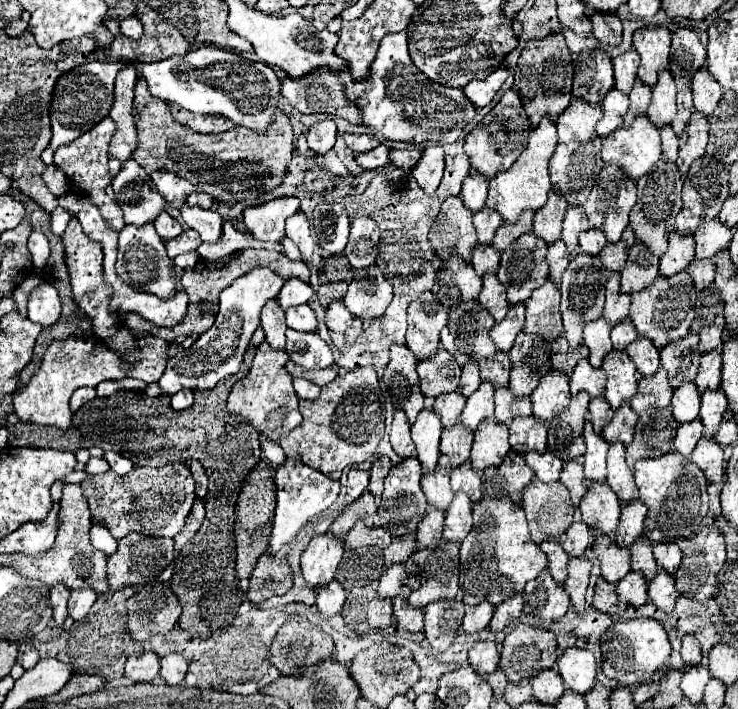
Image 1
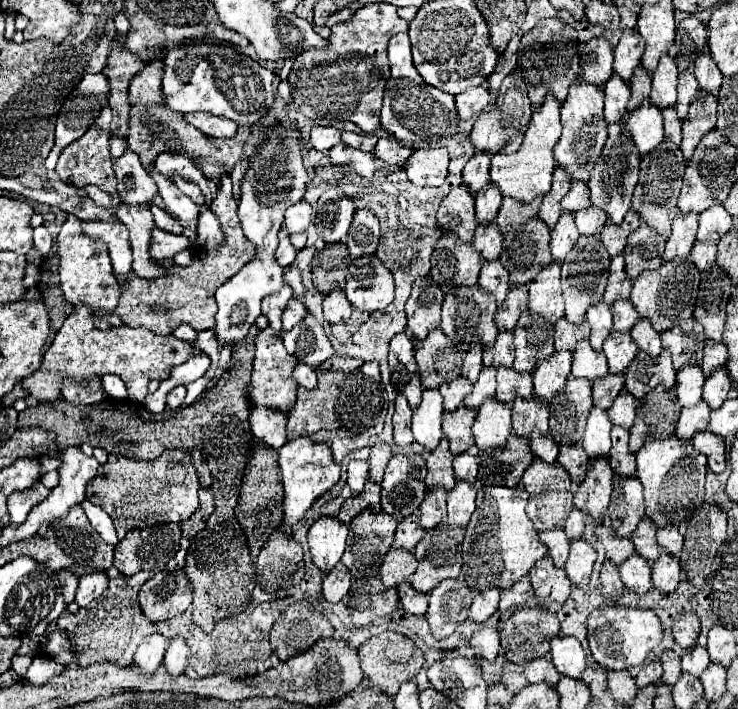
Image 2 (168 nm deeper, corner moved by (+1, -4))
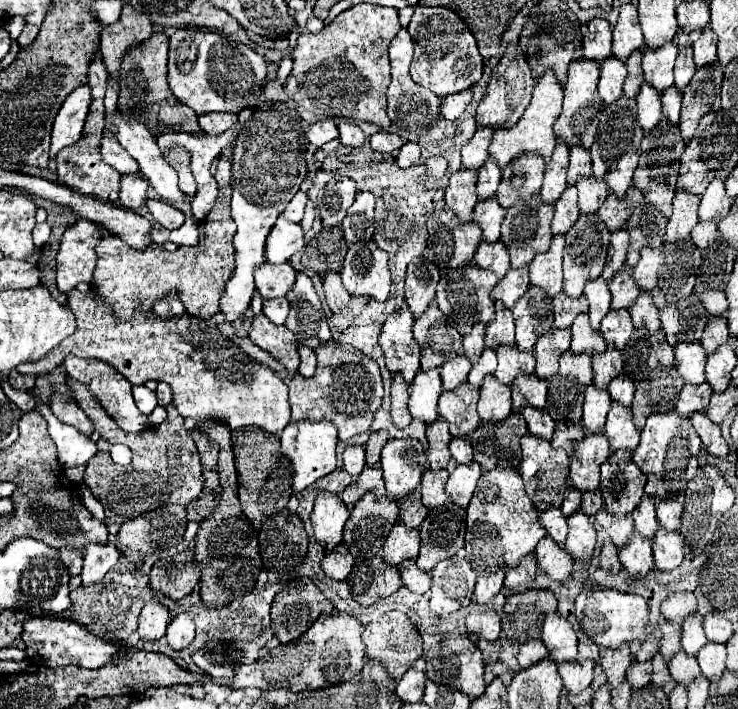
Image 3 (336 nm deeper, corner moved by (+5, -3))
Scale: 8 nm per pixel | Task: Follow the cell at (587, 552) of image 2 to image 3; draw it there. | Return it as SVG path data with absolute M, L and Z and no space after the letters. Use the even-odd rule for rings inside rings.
M580 510L568 516L568 538L566 538L566 552L580 560L580 562L590 562L590 556L594 552L594 544L596 544L596 530L594 524L588 520L588 516Z

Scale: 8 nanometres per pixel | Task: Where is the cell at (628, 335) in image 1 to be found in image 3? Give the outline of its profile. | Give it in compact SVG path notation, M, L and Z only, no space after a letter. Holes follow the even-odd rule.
M628 264L622 266L622 272L618 272L618 276L608 282L608 286L612 292L612 310L630 308L630 304L634 304L640 294L640 288L632 276L632 266Z

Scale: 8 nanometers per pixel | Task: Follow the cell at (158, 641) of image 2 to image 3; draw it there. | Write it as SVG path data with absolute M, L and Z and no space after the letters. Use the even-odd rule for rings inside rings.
M152 598L150 602L144 604L142 612L140 612L140 618L138 618L138 632L140 632L140 638L146 642L156 642L164 636L166 628L168 628L168 622L170 622L170 612L164 604L160 604L156 598Z

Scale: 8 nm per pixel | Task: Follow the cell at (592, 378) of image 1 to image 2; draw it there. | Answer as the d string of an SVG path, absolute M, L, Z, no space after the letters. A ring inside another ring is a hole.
M580 341L572 353L572 375L588 381L604 379L608 375L604 353L594 353L588 341Z

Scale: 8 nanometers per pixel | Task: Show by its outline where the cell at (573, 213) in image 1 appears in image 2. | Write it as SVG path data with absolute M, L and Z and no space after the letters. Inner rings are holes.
M574 181L572 187L570 187L570 191L562 199L562 211L576 215L578 211L588 209L588 207L590 207L590 191L588 191L588 185Z

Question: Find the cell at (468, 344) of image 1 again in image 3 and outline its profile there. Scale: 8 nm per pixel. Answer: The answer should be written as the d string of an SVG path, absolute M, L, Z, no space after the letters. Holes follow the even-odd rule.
M474 262L466 264L466 268L442 272L436 290L436 302L440 310L446 314L446 320L450 320L450 324L454 324L454 328L460 334L468 334L474 322L490 324L494 320L494 302L490 298L490 290L494 288L496 280L498 278L494 276L494 272L482 272L482 268L478 268Z

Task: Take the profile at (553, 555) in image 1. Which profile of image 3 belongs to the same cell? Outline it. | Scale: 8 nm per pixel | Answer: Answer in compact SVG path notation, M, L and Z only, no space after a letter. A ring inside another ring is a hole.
M550 508L546 512L540 514L540 524L546 528L546 532L550 536L554 536L554 540L558 544L566 542L566 534L568 534L568 522L566 516L562 514L560 508Z

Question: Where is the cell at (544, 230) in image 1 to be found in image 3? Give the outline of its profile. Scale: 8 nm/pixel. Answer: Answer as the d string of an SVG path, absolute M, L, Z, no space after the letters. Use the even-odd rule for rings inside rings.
M556 144L554 154L552 154L550 162L546 164L544 182L542 182L542 190L540 190L540 196L546 204L554 204L558 200L558 196L564 192L564 188L568 186L568 182L566 182L568 154L570 154L570 148L566 148L566 144Z

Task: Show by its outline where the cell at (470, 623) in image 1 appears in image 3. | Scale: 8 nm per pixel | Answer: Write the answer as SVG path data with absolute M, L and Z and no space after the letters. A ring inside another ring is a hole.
M498 568L496 572L480 574L476 580L474 596L480 604L486 604L502 590L502 586L504 586L504 568Z

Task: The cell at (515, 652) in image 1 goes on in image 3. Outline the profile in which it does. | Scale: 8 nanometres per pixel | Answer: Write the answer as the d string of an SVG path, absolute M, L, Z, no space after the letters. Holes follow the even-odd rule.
M528 588L510 594L502 612L502 636L520 644L540 638L542 620L550 612L556 612L556 598L550 590Z

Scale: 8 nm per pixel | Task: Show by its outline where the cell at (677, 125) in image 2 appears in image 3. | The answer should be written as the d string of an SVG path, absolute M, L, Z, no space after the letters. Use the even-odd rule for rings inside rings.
M674 86L662 92L662 116L668 118L672 124L678 124L680 106L682 106L682 94Z

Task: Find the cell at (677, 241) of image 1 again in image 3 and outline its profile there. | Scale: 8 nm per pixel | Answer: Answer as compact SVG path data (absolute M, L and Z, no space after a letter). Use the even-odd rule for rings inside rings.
M676 190L674 214L668 220L666 240L674 242L690 236L690 230L698 224L698 204L700 204L700 196Z

